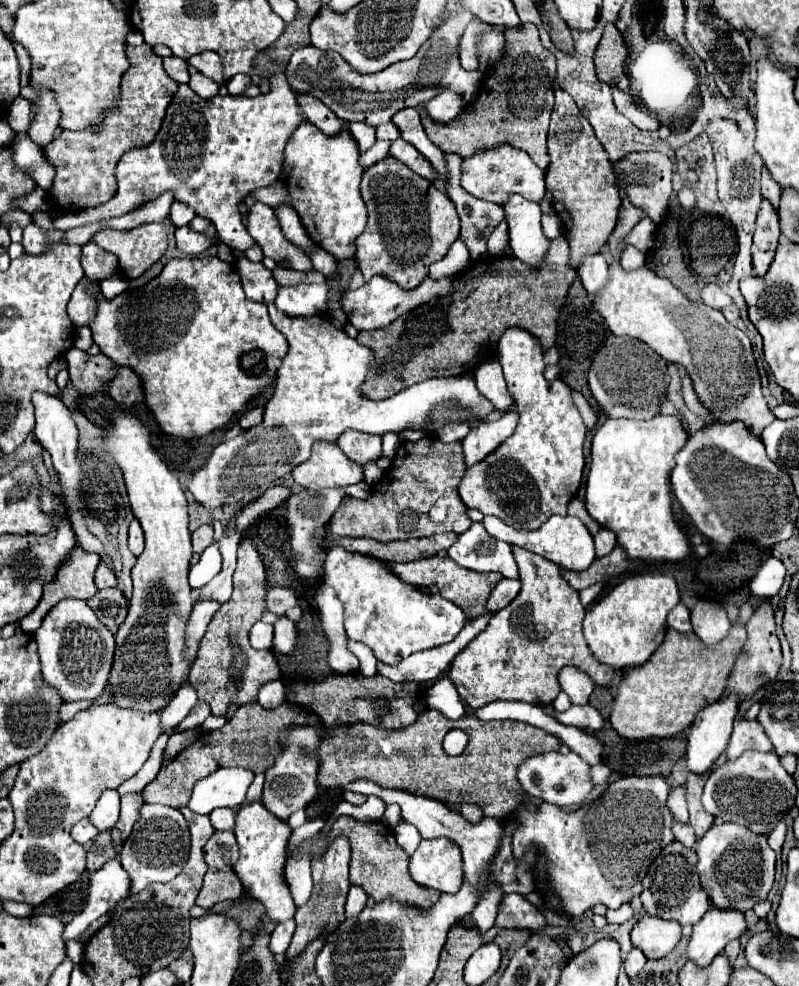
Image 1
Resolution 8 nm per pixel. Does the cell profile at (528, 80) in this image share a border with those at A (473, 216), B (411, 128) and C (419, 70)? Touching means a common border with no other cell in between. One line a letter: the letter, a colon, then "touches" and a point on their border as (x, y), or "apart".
A: touches (455, 153)
B: touches (426, 133)
C: touches (477, 90)

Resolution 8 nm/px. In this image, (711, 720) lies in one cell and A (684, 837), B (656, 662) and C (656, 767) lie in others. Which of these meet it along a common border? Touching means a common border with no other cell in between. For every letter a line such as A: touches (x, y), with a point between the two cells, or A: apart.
A: apart
B: touches (699, 712)
C: touches (686, 745)

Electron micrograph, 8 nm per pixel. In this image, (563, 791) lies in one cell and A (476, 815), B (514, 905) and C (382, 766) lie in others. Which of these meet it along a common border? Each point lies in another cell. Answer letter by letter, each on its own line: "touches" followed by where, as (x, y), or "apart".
A: apart
B: apart
C: touches (524, 759)

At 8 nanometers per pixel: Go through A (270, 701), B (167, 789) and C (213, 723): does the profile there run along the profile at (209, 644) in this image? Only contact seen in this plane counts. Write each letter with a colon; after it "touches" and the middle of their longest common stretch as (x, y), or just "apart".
A: touches (263, 685)
B: touches (247, 703)
C: touches (227, 711)

